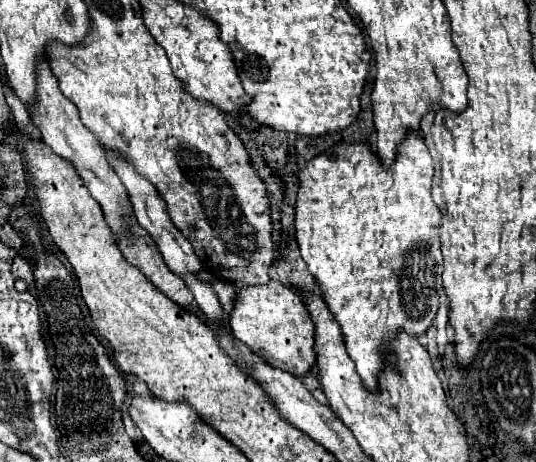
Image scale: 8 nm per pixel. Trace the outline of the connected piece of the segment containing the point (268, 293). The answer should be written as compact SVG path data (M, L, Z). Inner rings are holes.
M280 281L242 287L238 291L238 303L234 303L234 315L230 315L230 329L232 335L262 357L264 363L288 371L298 379L310 373L316 363L314 321L296 291Z

